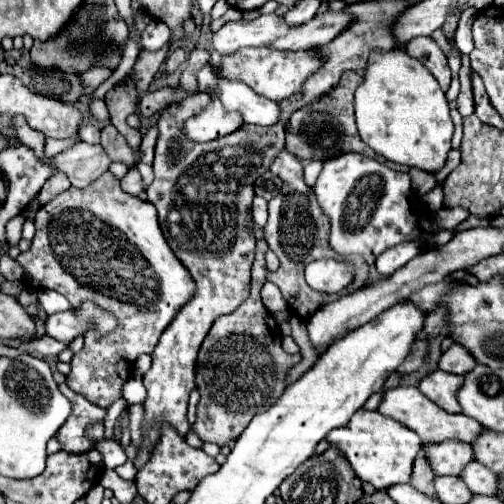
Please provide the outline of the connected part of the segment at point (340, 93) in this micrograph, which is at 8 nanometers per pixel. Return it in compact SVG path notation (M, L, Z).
M346 72L336 90L328 96L318 98L316 102L312 102L306 108L300 108L298 112L294 112L290 116L290 132L286 134L286 150L292 152L296 158L300 160L320 160L324 162L324 158L342 154L342 152L360 152L366 156L376 158L378 162L382 160L382 156L378 156L372 148L368 148L356 130L356 122L354 122L354 92L358 88L358 84L362 82L362 76L356 72Z

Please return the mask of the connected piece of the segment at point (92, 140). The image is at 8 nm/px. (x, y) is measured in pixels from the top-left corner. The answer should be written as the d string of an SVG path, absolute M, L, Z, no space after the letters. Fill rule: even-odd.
M87 125L86 127L81 126L79 129L81 140L92 145L100 143L100 135L101 130L92 125Z

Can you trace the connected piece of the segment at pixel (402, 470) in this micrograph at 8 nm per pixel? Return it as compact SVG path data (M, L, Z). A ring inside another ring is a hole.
M358 410L350 422L328 434L334 448L340 448L362 482L370 482L376 490L388 490L396 484L410 484L412 464L422 448L420 436L410 428L382 416L380 412Z

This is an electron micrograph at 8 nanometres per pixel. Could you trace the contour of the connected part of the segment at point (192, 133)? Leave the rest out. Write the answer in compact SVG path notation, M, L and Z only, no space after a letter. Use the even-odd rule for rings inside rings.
M210 96L210 104L182 124L182 132L192 142L208 142L236 132L242 124L244 118L240 118L238 112L228 112L216 96Z

